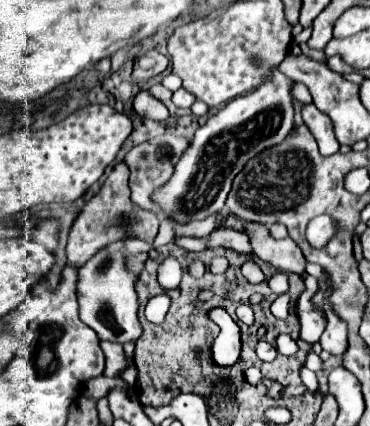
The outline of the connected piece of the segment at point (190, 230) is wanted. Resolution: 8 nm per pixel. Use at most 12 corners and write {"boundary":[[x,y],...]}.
{"boundary":[[216,216],[182,224],[176,236],[208,236],[216,228]]}

